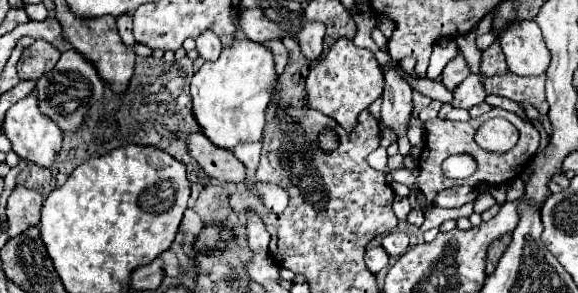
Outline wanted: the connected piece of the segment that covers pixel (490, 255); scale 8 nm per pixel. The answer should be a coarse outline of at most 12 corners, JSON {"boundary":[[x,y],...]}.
{"boundary":[[507,235],[487,247],[487,273],[493,273],[511,239]]}

